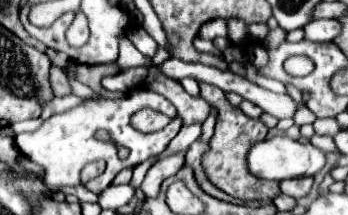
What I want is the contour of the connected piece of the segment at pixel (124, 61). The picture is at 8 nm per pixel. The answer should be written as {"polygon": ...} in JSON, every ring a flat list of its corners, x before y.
{"polygon":[[120,37,120,57,116,59,116,63,122,69,130,69,130,67,150,67,152,59,144,57,126,37]]}

